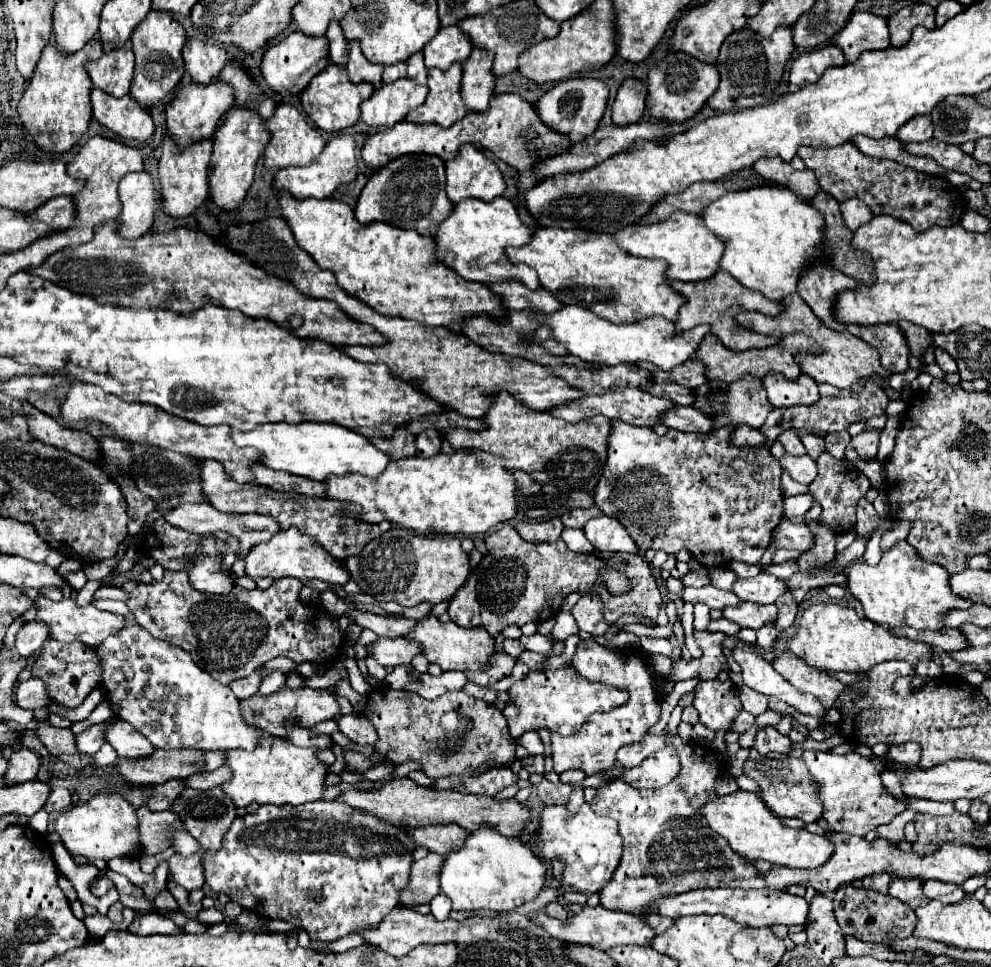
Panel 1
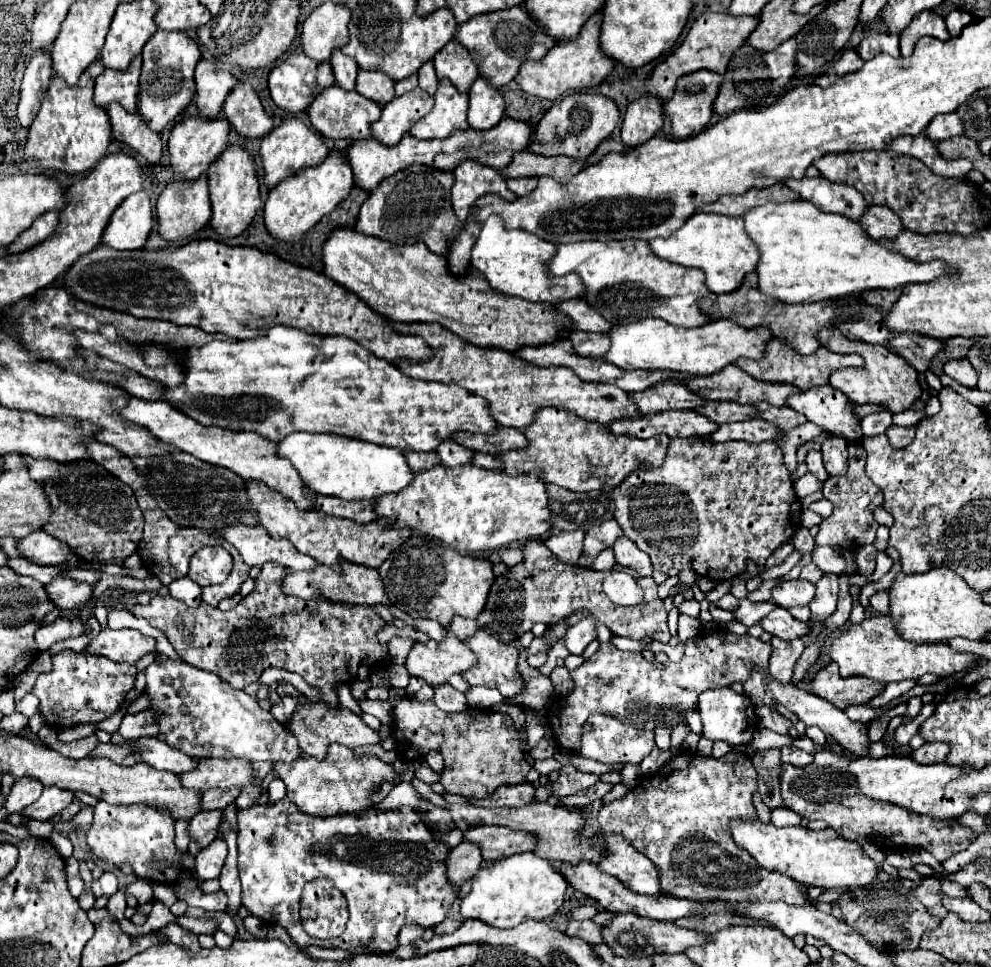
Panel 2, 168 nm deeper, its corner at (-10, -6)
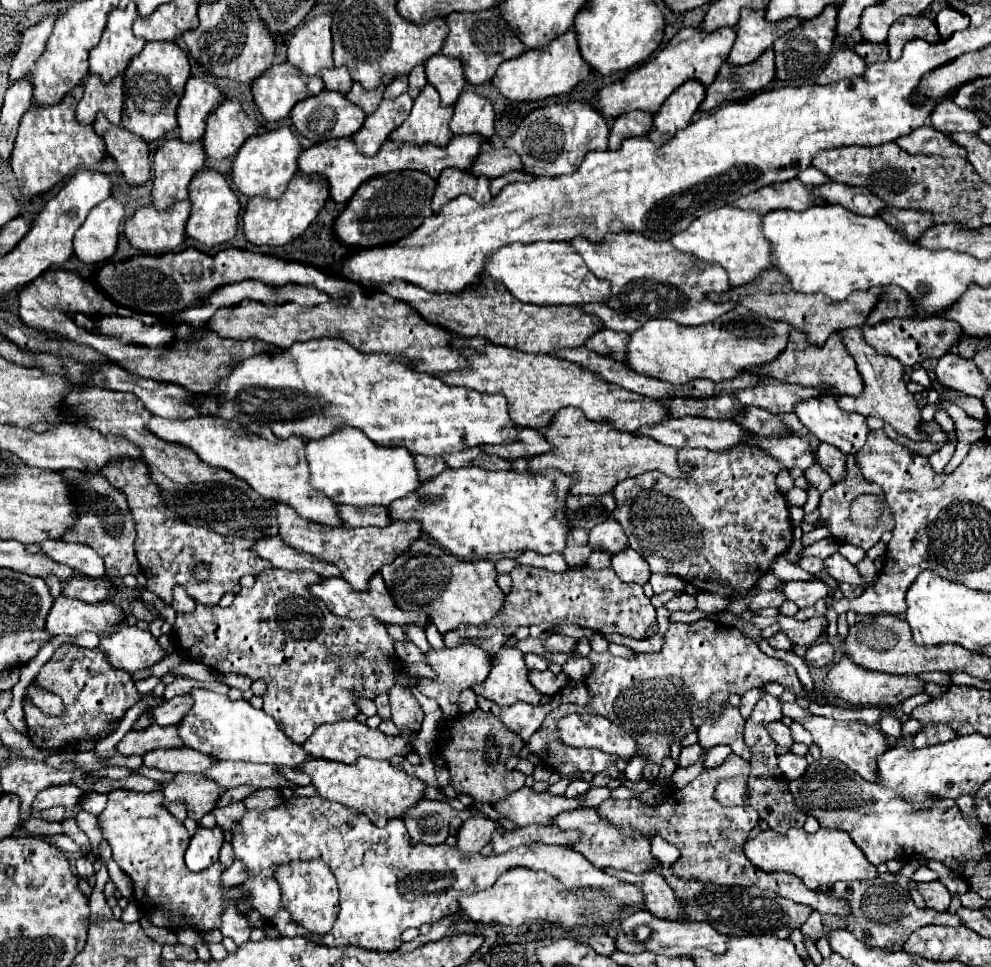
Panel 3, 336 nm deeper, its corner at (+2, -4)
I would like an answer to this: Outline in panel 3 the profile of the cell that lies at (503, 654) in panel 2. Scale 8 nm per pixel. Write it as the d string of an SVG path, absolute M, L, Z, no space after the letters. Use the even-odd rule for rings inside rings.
M501 647L499 653L491 655L491 671L487 679L471 689L495 703L513 705L519 701L539 705L545 701L545 695L537 693L527 679L529 669L525 667L523 653L517 647Z

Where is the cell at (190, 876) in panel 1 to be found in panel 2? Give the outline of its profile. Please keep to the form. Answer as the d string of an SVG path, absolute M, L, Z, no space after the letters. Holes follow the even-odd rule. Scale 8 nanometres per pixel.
M215 839L213 845L209 845L209 849L199 851L197 859L195 859L195 869L197 869L197 877L201 881L207 879L217 879L221 873L221 865L225 865L225 841Z

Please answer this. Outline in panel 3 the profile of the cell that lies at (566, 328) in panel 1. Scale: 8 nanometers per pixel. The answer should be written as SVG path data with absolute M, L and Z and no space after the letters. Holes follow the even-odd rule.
M735 307L721 315L719 321L701 327L681 327L671 319L651 319L631 333L623 363L641 375L675 385L683 385L695 377L723 381L775 359L785 349L789 331L787 323L753 315L745 307Z

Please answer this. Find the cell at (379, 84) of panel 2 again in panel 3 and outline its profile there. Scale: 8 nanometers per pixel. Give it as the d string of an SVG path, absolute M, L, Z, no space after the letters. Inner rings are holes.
M357 81L353 83L351 91L347 93L347 99L355 105L359 105L367 115L371 115L373 111L377 111L381 99L383 99L383 91L385 91L385 85L379 85L375 89L363 89Z

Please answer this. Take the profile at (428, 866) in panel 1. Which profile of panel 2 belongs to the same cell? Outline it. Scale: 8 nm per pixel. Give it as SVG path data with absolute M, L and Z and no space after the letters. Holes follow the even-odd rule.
M463 841L459 847L451 849L447 859L447 875L451 883L461 887L467 879L473 877L481 861L481 849L477 849L477 845L469 845L469 841Z

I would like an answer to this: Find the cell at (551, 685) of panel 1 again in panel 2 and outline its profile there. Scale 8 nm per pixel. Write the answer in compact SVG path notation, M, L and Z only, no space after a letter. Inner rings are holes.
M725 627L687 639L685 653L677 663L651 663L645 661L641 653L619 651L615 645L603 643L591 659L571 671L577 687L565 699L553 703L547 717L549 727L561 749L579 751L581 727L593 713L607 713L651 731L657 725L679 725L685 721L685 711L697 709L697 697L703 691L745 683L755 665L757 669L765 669L769 665L769 657L771 643L763 643L751 635L735 635Z

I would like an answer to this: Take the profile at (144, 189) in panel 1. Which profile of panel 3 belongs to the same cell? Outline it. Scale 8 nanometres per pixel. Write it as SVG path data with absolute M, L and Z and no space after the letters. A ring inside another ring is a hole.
M109 197L105 203L99 203L73 239L75 255L83 263L99 263L113 257L119 245L119 227L123 221L125 207L121 201Z

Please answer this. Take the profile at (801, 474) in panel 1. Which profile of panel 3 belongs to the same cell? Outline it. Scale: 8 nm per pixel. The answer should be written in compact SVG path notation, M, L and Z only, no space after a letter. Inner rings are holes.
M793 487L789 493L787 493L787 503L789 505L799 505L803 507L807 501L807 491L803 491L801 487Z

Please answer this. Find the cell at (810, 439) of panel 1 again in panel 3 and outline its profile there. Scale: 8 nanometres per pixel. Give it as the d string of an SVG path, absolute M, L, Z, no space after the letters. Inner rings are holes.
M821 443L817 447L817 465L821 465L821 469L829 473L833 481L841 481L845 475L845 455L829 443Z

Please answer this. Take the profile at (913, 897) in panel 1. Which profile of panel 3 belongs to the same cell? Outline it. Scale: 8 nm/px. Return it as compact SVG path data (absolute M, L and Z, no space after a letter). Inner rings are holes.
M933 881L933 883L919 885L919 893L921 893L927 907L931 907L935 911L947 911L949 909L951 895L949 895L949 891L947 891L947 887L943 883Z

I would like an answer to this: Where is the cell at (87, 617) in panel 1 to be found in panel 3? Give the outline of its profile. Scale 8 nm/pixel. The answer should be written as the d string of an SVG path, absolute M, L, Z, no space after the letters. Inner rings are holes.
M131 625L101 637L99 651L105 653L113 667L125 669L127 673L151 667L163 659L163 649L157 645L157 639L149 631Z

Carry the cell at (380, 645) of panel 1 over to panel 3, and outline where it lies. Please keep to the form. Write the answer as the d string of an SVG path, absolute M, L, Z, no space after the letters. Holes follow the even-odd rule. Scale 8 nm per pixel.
M463 643L459 647L443 647L443 649L431 649L429 653L425 653L427 665L431 665L431 669L435 671L435 679L427 679L427 677L419 677L417 679L417 689L435 699L441 705L441 711L445 717L455 717L457 715L457 697L463 689L471 687L473 683L481 683L481 679L485 679L485 675L489 673L489 655L479 649L477 645L471 643Z

